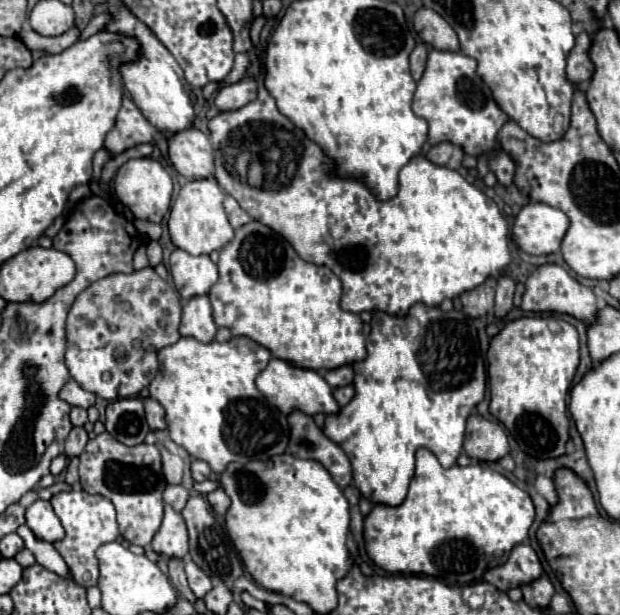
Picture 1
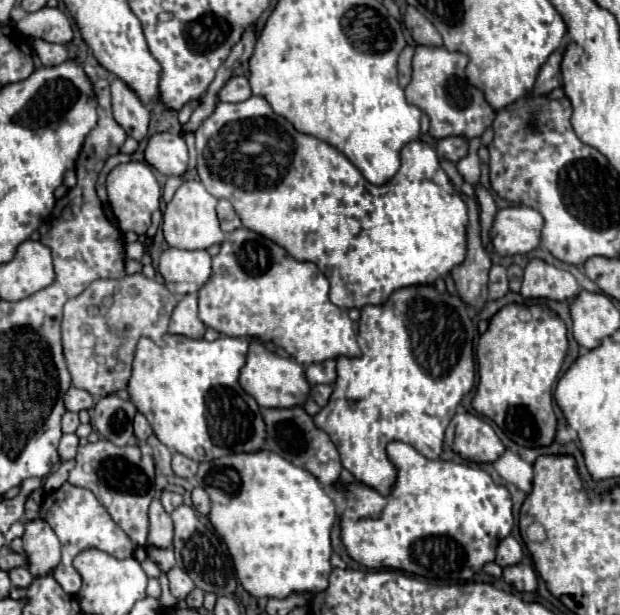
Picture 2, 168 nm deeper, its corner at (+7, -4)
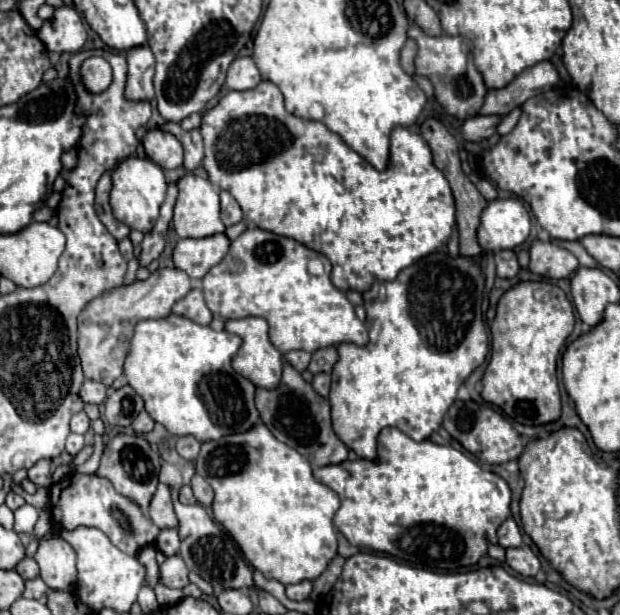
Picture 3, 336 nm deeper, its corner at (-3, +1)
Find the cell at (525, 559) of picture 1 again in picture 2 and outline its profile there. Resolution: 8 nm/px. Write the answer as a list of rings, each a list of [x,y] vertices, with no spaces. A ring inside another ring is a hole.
[[[512,536],[502,538],[496,548],[496,564],[500,564],[504,568],[504,566],[510,566],[512,562],[520,562],[520,560],[522,560],[522,546]]]

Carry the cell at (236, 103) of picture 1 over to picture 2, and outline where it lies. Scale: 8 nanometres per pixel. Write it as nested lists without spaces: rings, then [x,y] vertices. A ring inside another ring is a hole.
[[[232,76],[224,88],[220,90],[220,100],[222,102],[242,102],[246,98],[250,98],[250,84],[246,80],[246,76]]]

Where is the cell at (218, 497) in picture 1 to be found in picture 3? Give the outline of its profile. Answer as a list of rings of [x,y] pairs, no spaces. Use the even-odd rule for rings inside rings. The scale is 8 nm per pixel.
[[[194,475],[192,483],[190,483],[192,491],[194,491],[194,497],[198,499],[198,503],[202,503],[204,507],[210,507],[212,505],[212,499],[214,499],[214,491],[212,487],[200,477],[200,475]]]

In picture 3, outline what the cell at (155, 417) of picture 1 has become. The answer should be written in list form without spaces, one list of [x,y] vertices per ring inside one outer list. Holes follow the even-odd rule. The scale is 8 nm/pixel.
[[[142,411],[142,413],[134,419],[132,429],[134,429],[136,433],[150,433],[150,431],[154,429],[154,419],[152,419],[146,411]]]

